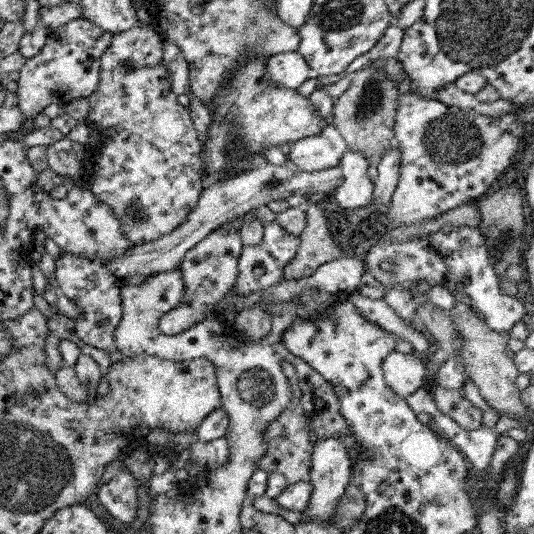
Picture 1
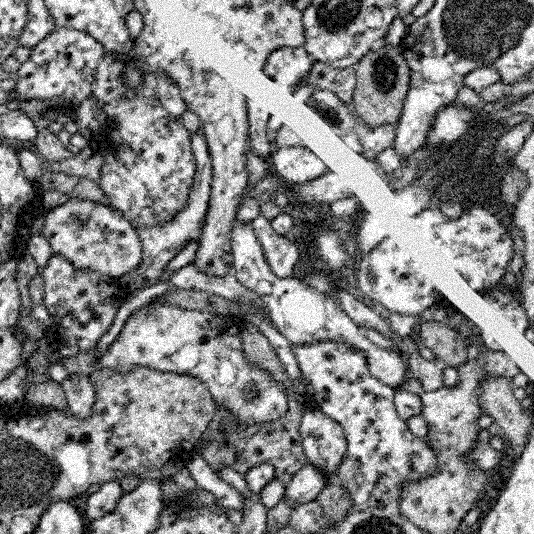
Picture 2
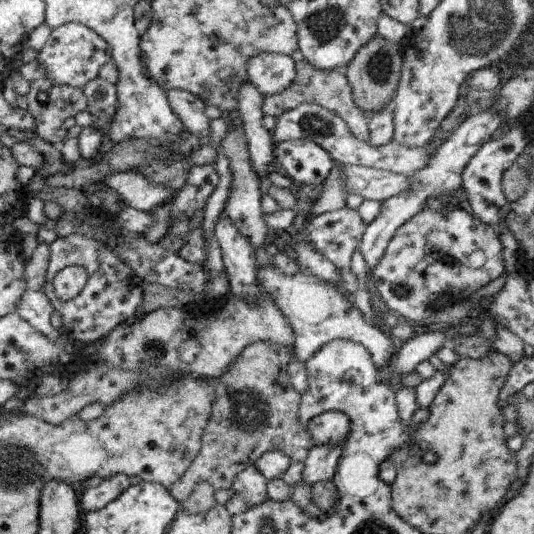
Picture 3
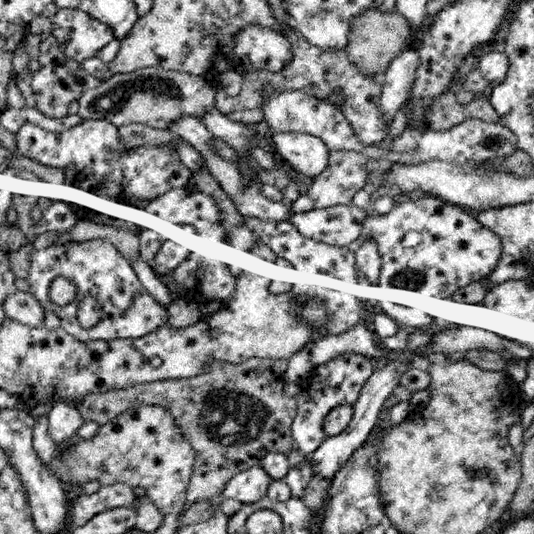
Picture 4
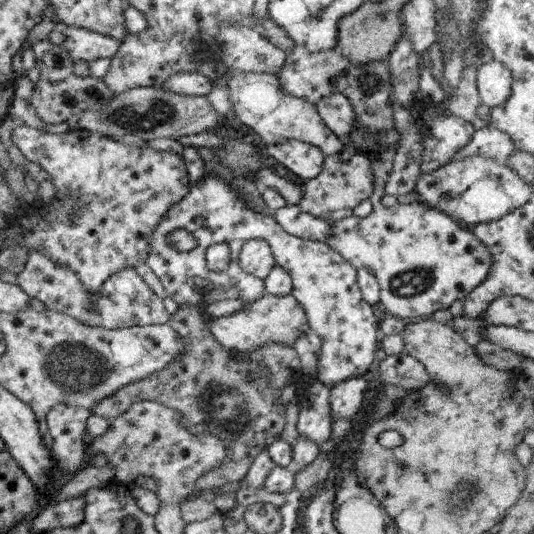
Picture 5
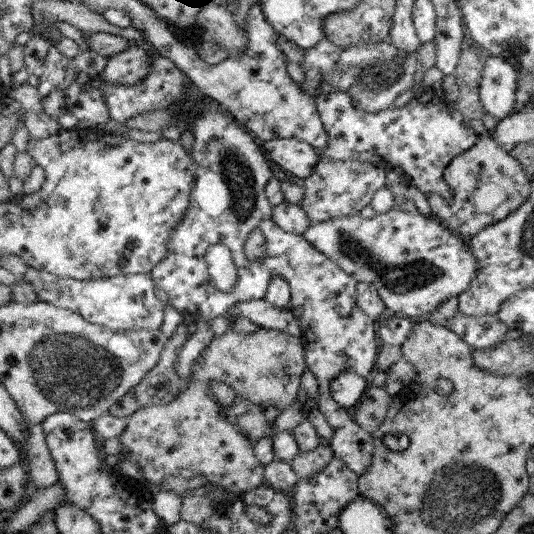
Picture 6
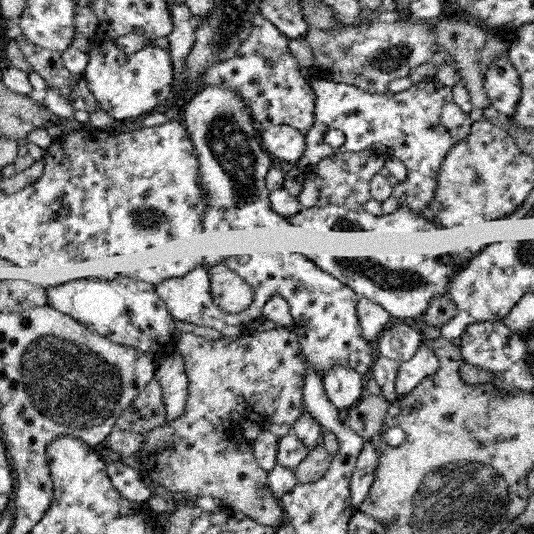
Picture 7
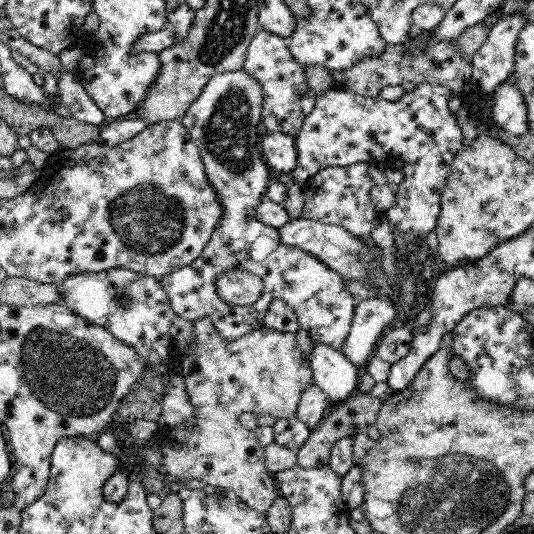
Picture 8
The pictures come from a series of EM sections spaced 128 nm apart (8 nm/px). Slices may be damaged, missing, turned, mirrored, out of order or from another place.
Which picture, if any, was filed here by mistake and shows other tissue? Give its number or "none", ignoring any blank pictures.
none

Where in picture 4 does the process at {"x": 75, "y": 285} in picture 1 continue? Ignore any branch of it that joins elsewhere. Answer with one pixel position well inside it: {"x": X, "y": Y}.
{"x": 99, "y": 271}

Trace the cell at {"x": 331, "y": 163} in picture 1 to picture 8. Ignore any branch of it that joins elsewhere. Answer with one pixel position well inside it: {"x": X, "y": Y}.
{"x": 279, "y": 150}

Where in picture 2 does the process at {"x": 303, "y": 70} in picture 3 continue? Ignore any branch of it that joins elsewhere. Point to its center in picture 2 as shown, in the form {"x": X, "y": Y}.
{"x": 341, "y": 82}

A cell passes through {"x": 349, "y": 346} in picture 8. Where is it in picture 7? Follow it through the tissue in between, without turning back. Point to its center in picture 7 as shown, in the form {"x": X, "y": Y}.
{"x": 373, "y": 318}

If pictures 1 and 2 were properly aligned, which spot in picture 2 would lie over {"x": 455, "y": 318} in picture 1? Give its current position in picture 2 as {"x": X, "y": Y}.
{"x": 448, "y": 325}

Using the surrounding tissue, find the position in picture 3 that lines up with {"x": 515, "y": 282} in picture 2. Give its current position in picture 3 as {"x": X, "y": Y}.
{"x": 508, "y": 289}

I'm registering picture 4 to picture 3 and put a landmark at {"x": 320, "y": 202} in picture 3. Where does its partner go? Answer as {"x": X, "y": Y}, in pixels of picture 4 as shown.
{"x": 321, "y": 197}

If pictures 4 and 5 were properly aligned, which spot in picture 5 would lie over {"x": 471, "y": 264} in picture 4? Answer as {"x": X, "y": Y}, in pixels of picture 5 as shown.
{"x": 470, "y": 271}

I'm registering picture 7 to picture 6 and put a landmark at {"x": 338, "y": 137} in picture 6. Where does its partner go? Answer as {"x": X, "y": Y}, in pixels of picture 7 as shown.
{"x": 337, "y": 126}

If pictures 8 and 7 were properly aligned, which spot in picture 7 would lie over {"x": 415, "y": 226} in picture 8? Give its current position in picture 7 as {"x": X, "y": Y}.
{"x": 414, "y": 215}

